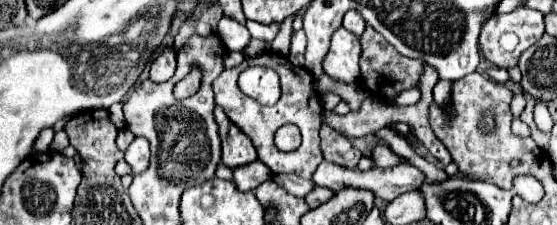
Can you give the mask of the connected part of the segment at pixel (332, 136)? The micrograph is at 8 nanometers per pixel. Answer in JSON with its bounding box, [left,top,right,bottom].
[320,125,362,169]

